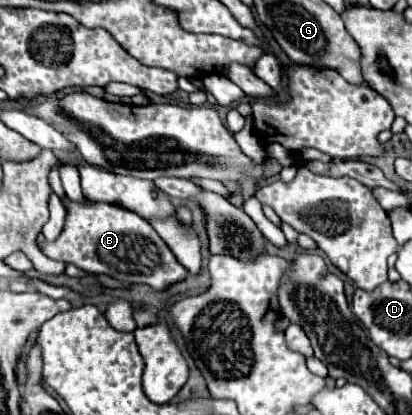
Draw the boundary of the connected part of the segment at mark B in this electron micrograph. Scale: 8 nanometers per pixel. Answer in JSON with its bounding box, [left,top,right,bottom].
[38,198,186,290]

